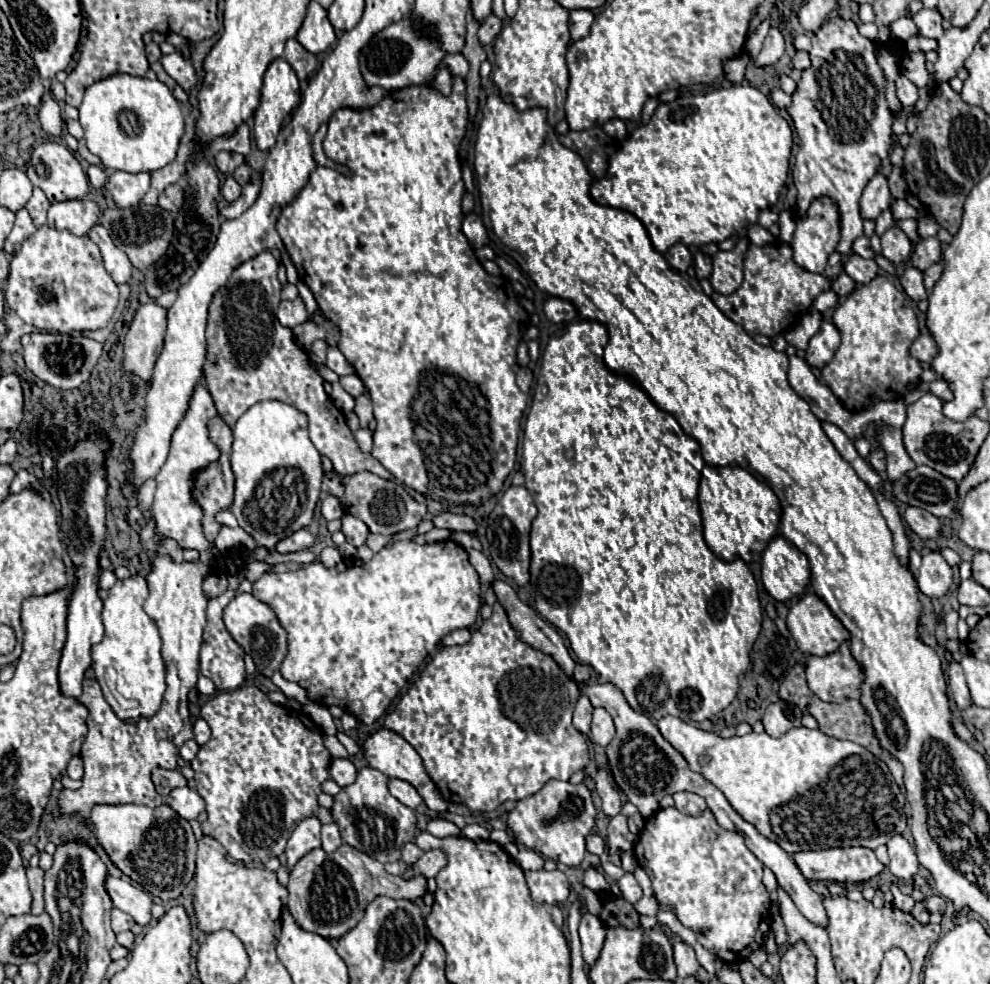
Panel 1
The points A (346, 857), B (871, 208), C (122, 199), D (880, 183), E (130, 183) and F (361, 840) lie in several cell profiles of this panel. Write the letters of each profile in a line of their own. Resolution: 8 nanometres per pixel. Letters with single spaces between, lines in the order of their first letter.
A
B D
C E
F

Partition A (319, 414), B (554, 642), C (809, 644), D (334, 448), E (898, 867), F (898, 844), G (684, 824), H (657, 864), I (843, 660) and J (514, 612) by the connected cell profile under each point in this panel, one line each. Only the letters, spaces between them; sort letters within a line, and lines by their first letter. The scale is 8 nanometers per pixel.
A D
B J
C
E F
G H
I

